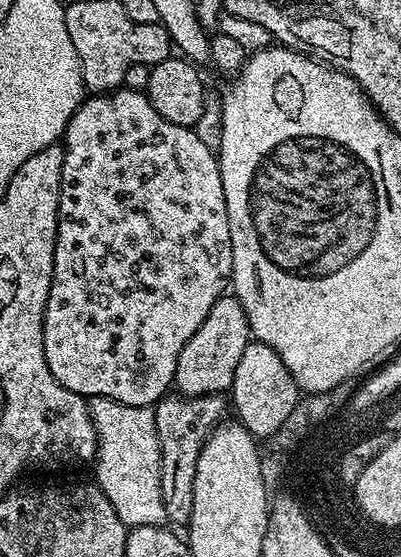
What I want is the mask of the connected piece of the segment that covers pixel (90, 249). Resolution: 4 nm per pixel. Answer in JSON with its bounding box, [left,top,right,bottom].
[43,86,233,406]

